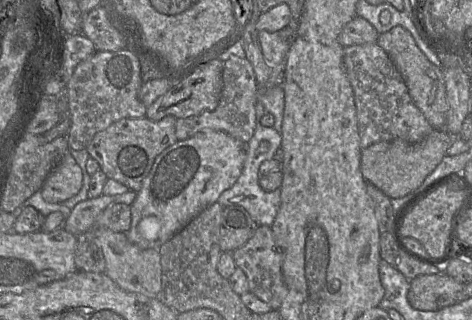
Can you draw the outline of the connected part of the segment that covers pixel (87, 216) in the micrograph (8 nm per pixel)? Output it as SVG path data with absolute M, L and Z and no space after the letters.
M107 195L86 199L85 201L78 203L66 214L63 228L67 232L78 237L79 235L92 230L99 214L113 203L114 197Z

